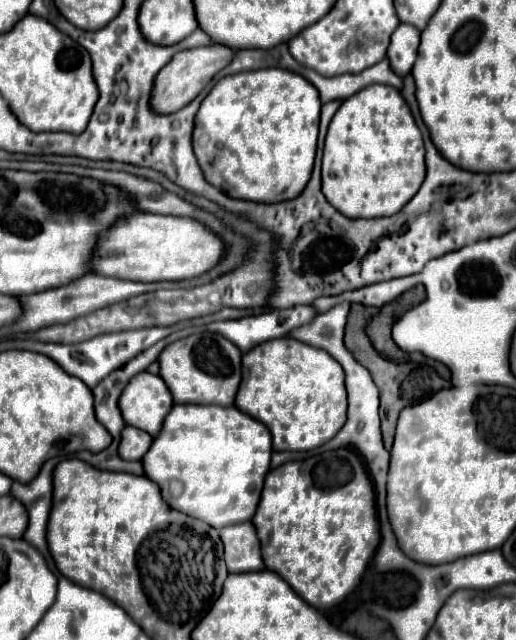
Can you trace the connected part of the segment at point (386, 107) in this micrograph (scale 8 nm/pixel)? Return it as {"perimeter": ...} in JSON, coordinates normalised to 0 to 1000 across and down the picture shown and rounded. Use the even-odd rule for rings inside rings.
{"perimeter":[[[715,133],[661,161],[630,214],[622,277],[634,314],[676,339],[766,336],[812,298],[824,280],[824,230],[769,139]]]}

